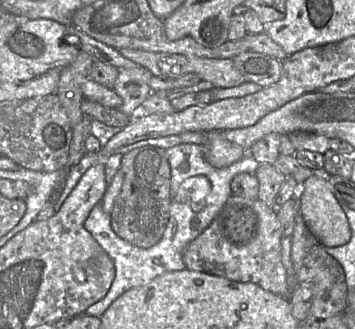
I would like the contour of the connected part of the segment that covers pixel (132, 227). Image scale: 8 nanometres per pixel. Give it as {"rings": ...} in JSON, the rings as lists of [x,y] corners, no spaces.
{"rings":[[[144,146],[122,155],[119,171],[123,174],[122,189],[111,212],[111,227],[122,239],[139,248],[157,244],[170,218],[171,171],[166,150]]]}

